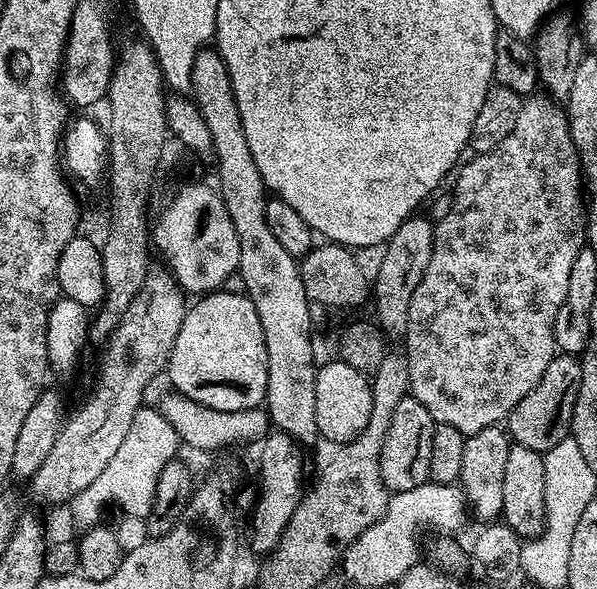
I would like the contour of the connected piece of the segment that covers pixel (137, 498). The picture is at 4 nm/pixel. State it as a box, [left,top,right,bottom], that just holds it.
[67,408,179,530]

